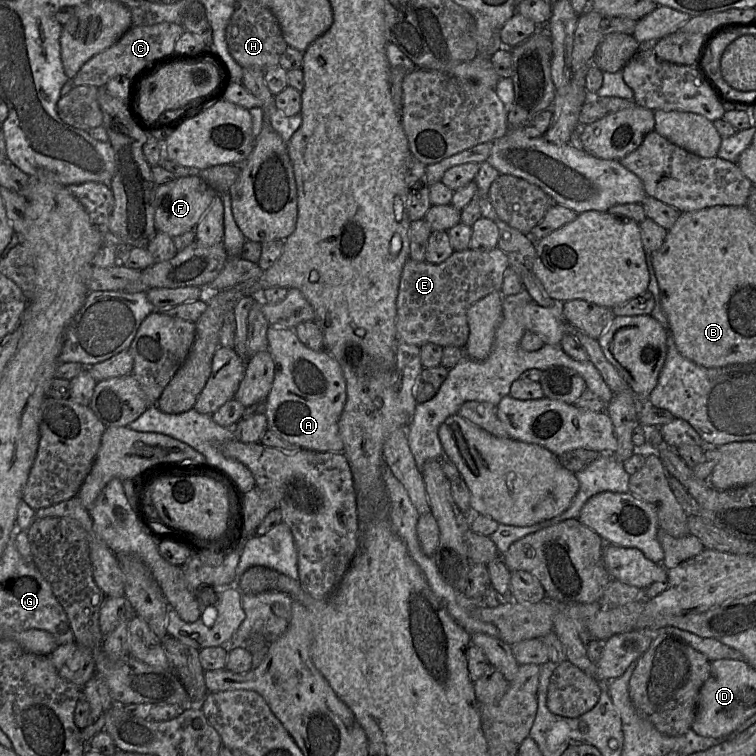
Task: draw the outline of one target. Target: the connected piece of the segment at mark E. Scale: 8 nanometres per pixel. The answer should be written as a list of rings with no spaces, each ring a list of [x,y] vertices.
[[[499,247],[490,250],[469,248],[463,251],[454,251],[448,259],[440,264],[416,261],[409,258],[403,267],[396,300],[396,332],[398,340],[417,346],[435,343],[442,347],[464,348],[469,337],[467,320],[469,308],[485,296],[501,291],[504,272],[509,265],[507,255]]]

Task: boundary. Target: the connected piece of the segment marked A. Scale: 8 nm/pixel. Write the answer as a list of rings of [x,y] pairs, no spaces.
[[[269,326],[267,340],[268,350],[275,364],[272,388],[265,399],[267,429],[305,450],[344,453],[338,420],[345,406],[347,389],[339,363],[325,350],[314,351],[306,347],[299,340],[294,329]]]

